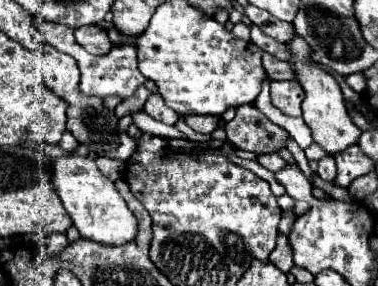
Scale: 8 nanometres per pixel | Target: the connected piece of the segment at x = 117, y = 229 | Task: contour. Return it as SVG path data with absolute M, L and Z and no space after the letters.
M63 156L55 158L51 164L51 184L59 194L63 208L71 216L79 234L109 246L125 244L137 234L137 218L127 208L121 194L115 190L113 182L99 172L93 158L89 156Z

